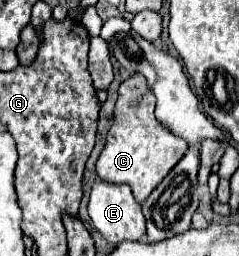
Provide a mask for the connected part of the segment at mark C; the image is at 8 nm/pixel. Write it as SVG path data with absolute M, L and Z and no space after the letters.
M131 76L119 86L113 124L107 132L105 148L97 160L97 178L109 184L129 184L135 200L141 204L165 174L183 158L187 144L167 132L155 120L155 96L147 88L143 76Z

